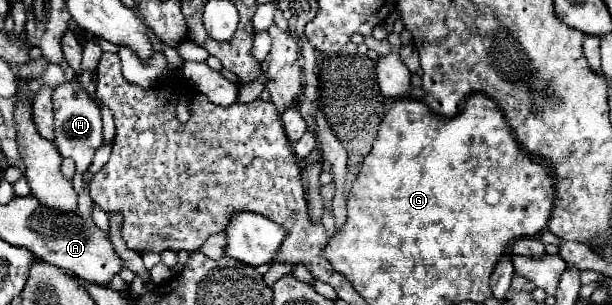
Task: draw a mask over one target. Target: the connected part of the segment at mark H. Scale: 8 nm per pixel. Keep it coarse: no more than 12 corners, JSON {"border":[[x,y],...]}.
{"border":[[70,81],[54,91],[54,145],[90,165],[104,143],[100,107]]}

